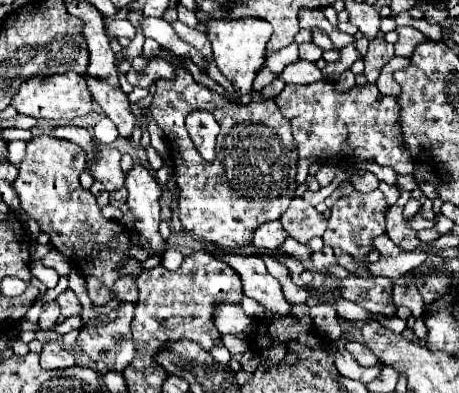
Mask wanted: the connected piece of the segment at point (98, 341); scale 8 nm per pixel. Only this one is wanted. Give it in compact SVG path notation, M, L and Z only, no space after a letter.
M121 303L117 317L107 325L85 325L77 337L77 345L93 361L103 361L109 371L123 371L135 357L131 341L133 305Z

